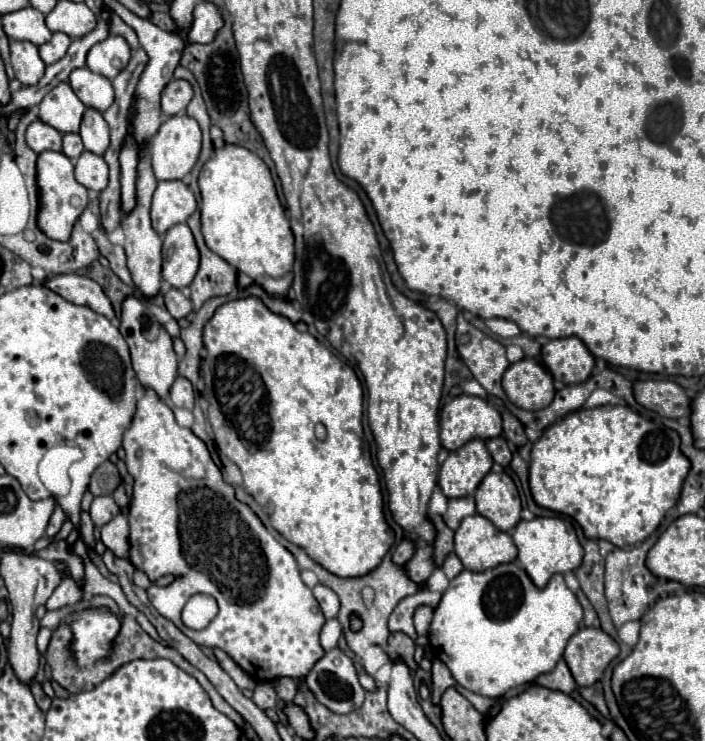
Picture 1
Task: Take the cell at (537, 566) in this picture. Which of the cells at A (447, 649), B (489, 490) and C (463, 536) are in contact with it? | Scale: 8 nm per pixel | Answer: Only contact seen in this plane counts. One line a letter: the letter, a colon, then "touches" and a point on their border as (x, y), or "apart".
A: touches (532, 580)
B: touches (515, 525)
C: touches (514, 545)

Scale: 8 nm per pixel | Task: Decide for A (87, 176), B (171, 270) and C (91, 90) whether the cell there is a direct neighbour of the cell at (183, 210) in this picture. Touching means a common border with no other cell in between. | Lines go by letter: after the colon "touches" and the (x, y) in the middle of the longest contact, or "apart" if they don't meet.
A: apart
B: touches (174, 225)
C: apart

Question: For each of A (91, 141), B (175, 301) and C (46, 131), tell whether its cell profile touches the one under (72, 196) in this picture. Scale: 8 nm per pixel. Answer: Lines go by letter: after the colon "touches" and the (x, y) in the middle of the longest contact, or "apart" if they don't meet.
A: apart
B: apart
C: touches (50, 149)

